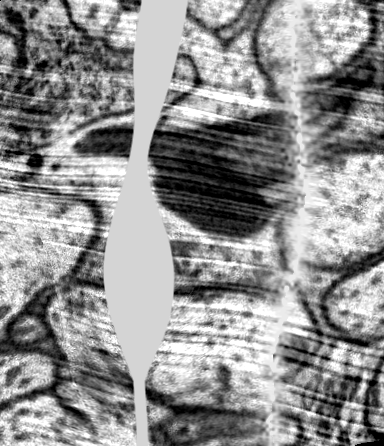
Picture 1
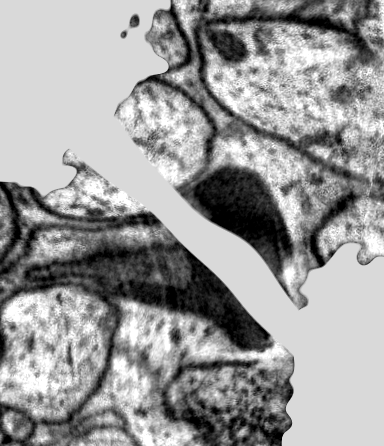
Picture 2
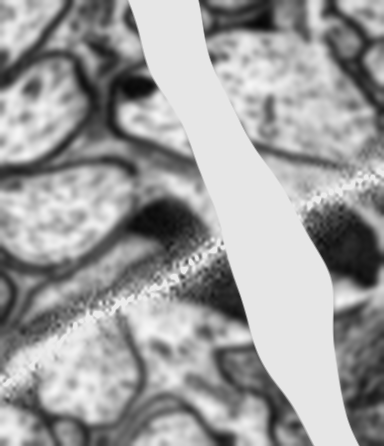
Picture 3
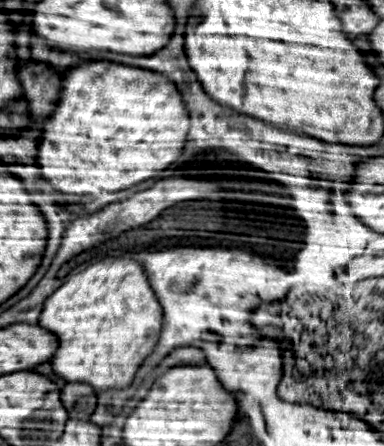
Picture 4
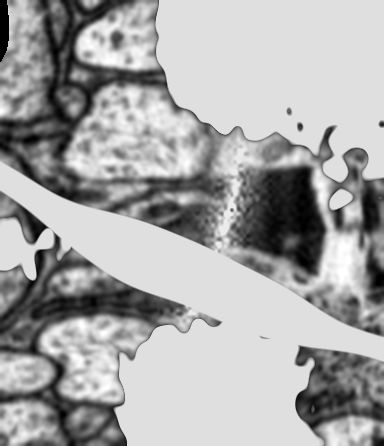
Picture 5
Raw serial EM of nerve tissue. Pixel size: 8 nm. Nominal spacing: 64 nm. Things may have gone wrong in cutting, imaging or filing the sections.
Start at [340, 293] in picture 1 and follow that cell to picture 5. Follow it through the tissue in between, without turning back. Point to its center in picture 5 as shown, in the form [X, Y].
[135, 39]

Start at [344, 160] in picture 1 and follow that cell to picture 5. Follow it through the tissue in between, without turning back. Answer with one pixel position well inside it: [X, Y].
[142, 130]

